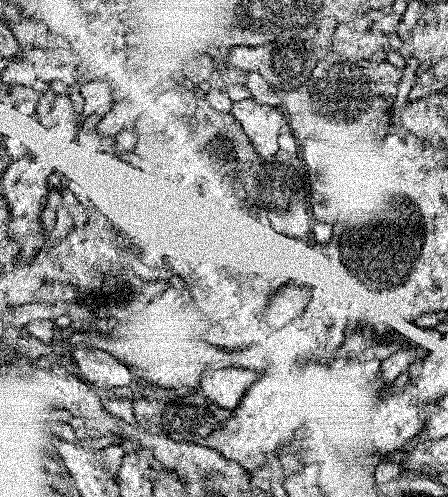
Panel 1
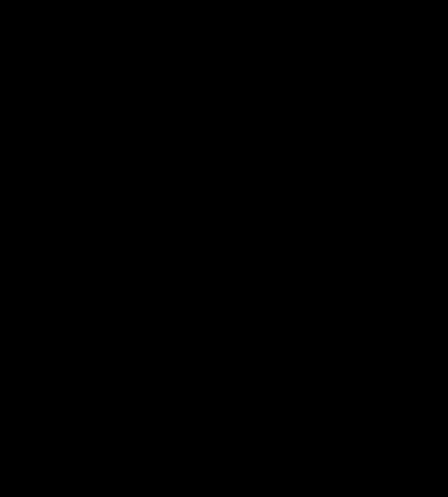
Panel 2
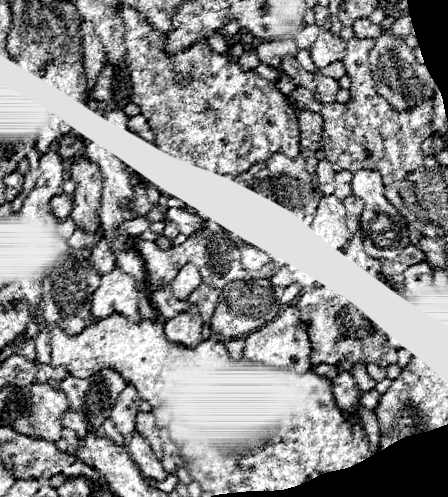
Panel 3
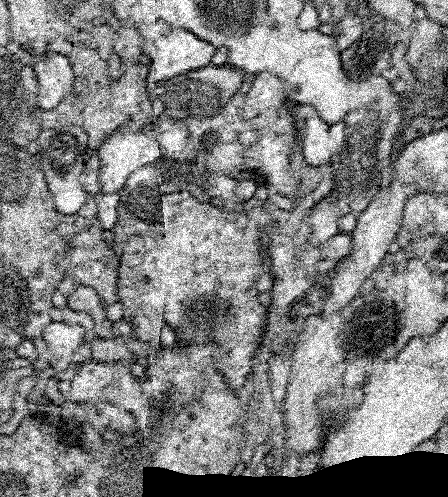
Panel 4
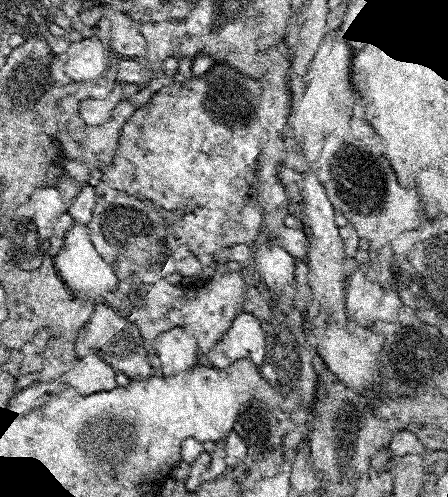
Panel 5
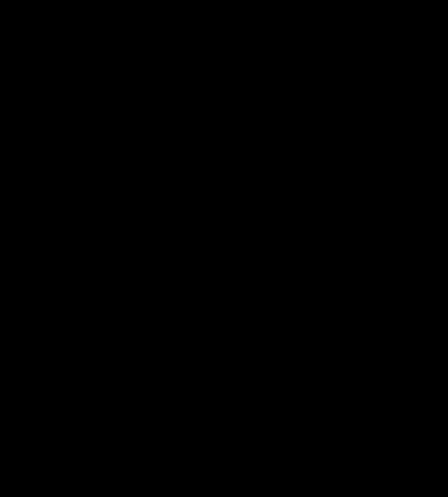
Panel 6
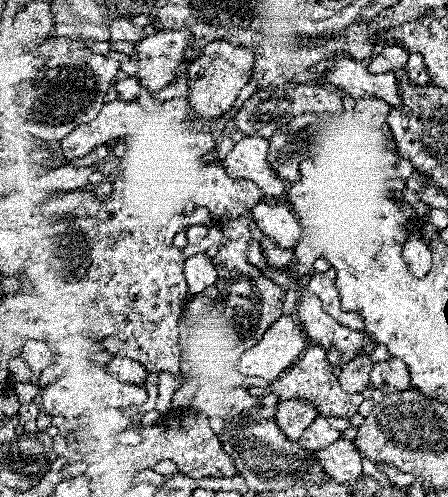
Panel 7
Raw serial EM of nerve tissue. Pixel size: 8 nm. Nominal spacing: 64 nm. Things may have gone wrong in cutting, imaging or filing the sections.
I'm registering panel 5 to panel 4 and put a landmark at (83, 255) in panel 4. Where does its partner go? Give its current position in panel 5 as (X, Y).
(78, 152)

